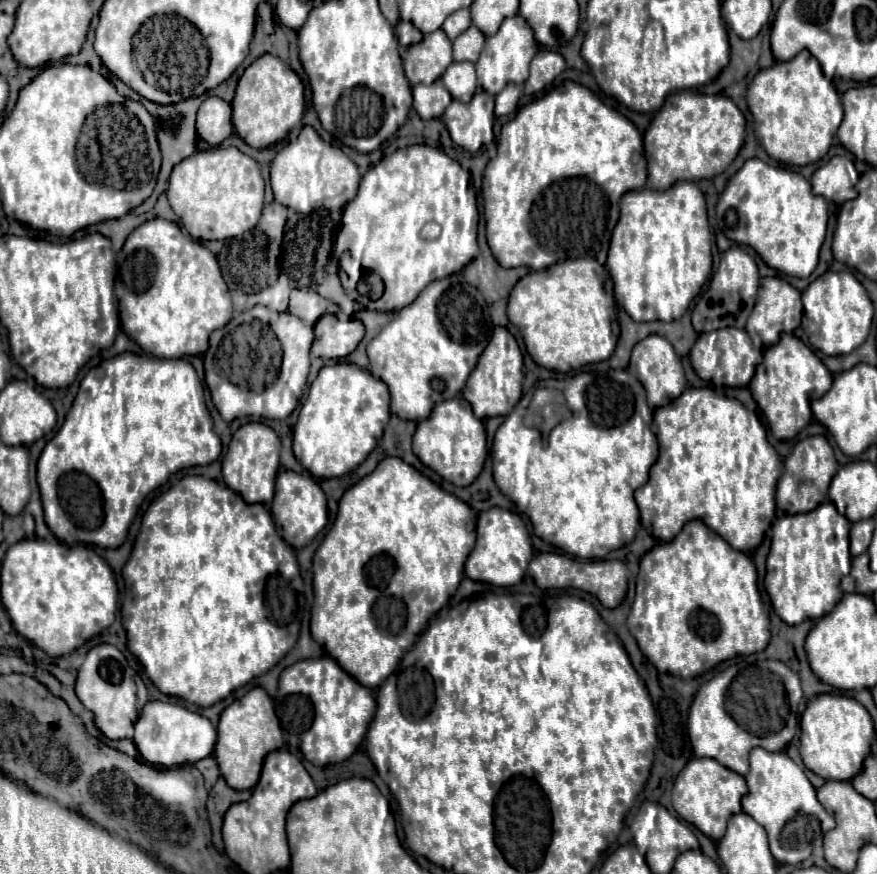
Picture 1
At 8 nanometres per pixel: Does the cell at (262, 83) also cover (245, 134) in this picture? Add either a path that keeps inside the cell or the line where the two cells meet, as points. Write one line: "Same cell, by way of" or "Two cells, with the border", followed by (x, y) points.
Same cell, by way of (253, 109)

